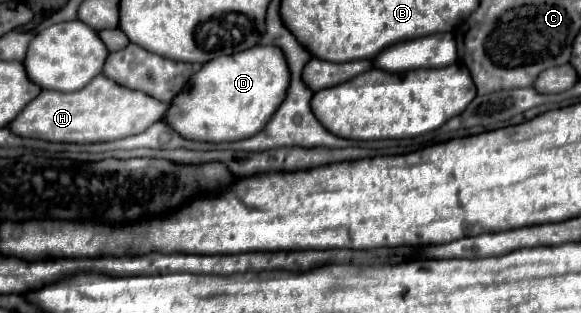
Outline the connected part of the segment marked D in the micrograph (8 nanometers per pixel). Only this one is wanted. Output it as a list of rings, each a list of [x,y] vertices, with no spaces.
[[[255,46],[203,64],[189,94],[173,100],[165,122],[181,136],[203,142],[233,142],[257,134],[279,110],[289,86],[289,66],[277,46]]]

